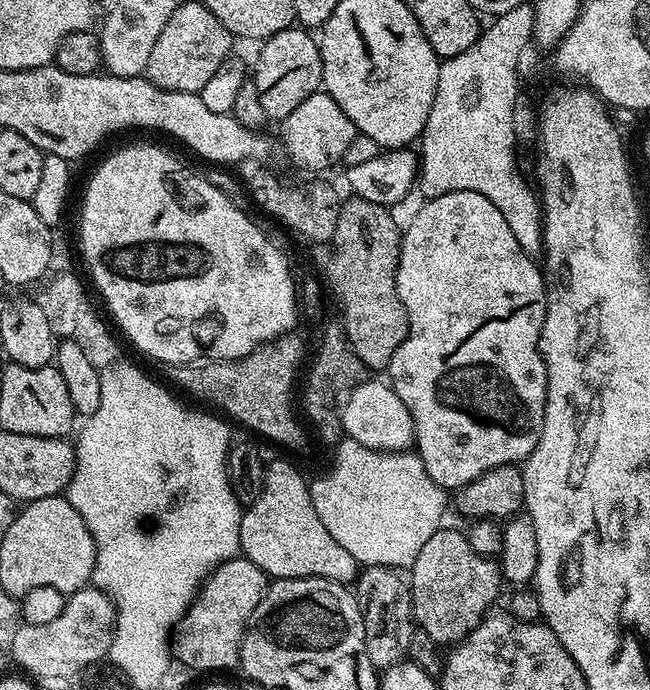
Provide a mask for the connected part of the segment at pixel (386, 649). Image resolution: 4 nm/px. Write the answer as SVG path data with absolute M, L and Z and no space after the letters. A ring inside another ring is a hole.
M367 566L359 573L354 588L361 597L368 596L368 604L363 605L364 641L368 656L374 662L381 660L381 665L387 666L405 659L408 647L412 644L412 628L414 632L414 617L412 615L412 593L399 571L382 566Z

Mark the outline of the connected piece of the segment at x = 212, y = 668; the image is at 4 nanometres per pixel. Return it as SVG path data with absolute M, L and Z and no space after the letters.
M247 558L227 560L217 564L204 577L194 599L189 603L186 611L181 615L170 640L170 652L188 668L197 668L200 672L220 672L223 668L235 669L240 662L240 643L244 641L244 634L252 622L252 615L262 602L264 592L268 589L269 577L254 562Z

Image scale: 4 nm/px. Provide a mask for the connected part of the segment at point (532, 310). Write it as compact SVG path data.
M458 190L425 199L421 204L412 225L403 229L400 261L396 271L396 289L408 311L408 337L394 354L386 372L387 375L392 375L392 389L398 394L398 398L402 398L406 410L410 410L412 415L416 431L414 448L426 466L426 474L434 478L439 488L459 490L498 466L519 465L527 460L534 446L538 446L544 425L544 407L548 401L548 374L540 353L540 335L548 313L548 285L541 265L528 255L526 248L518 244L514 231L510 230L509 223L502 216L502 211L498 210L498 206L494 206L485 194L475 193L474 190Z

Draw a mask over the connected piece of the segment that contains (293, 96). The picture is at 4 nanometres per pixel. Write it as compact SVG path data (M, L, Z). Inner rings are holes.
M293 26L263 41L260 57L256 60L254 79L262 110L269 121L283 122L298 105L306 102L322 88L322 58L319 43L311 31Z

